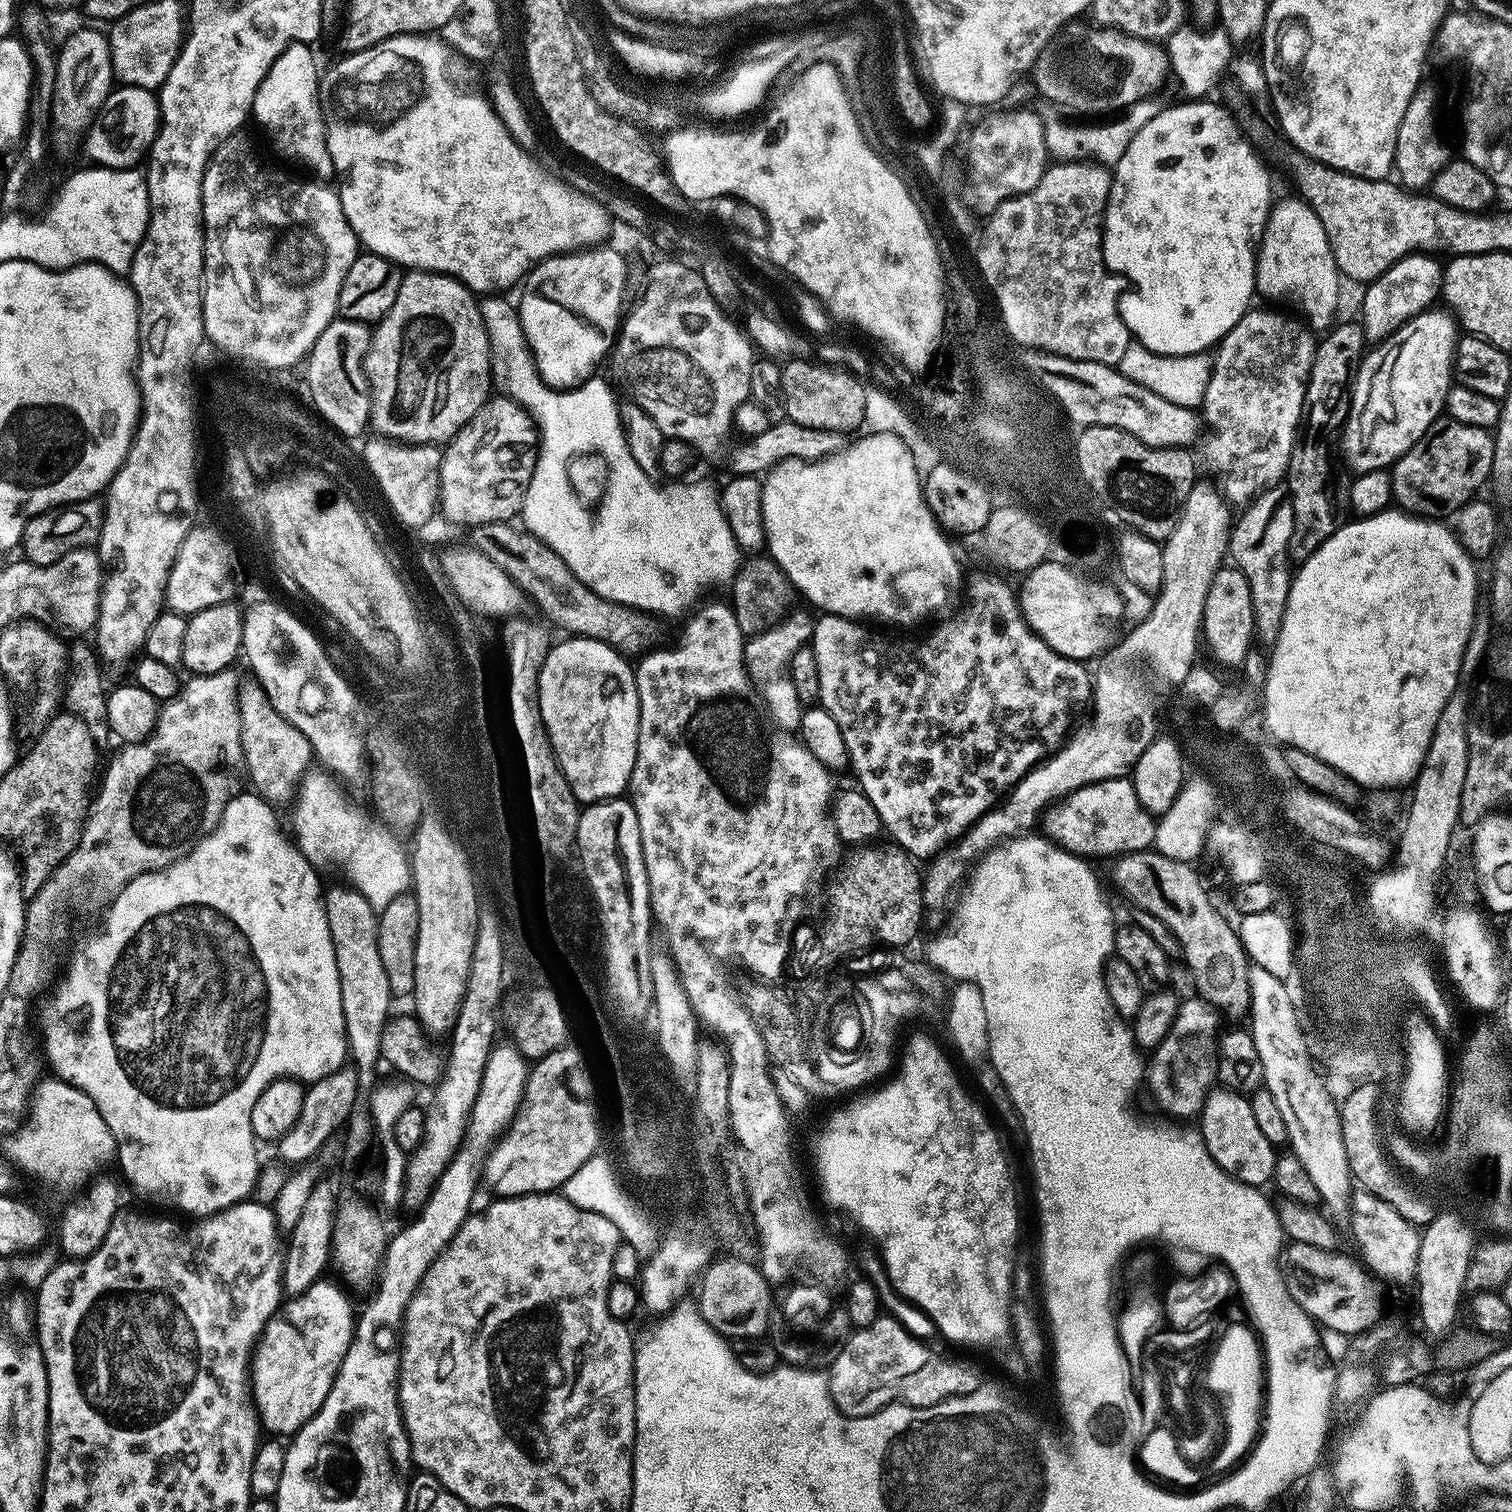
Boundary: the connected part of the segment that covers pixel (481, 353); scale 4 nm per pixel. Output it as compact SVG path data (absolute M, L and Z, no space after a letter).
M408 270L400 277L398 298L394 298L394 306L390 306L390 310L410 310L412 316L434 314L446 318L446 322L454 330L454 344L448 356L448 370L442 372L442 376L438 376L434 384L428 386L422 418L412 416L400 420L390 414L390 408L386 412L380 412L380 408L372 408L371 427L376 427L381 437L392 440L410 444L447 445L448 441L453 440L468 425L470 418L478 414L478 410L490 399L493 391L494 369L477 297L462 281L455 280L453 276L444 276L441 272Z

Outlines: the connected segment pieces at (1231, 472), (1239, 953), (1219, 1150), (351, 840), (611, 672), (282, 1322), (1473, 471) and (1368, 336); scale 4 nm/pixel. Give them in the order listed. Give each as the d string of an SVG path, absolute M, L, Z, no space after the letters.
M1264 306L1268 308L1256 307L1249 307L1244 317L1224 335L1223 340L1220 341L1218 347L1215 349L1210 382L1206 386L1206 394L1204 395L1204 403L1202 405L1202 413L1204 412L1202 420L1205 425L1208 423L1208 433L1205 431L1202 439L1199 441L1198 447L1200 446L1200 452L1198 451L1198 456L1202 461L1203 471L1205 468L1213 476L1211 479L1214 481L1215 487L1218 489L1220 495L1232 506L1235 506L1235 504L1240 504L1239 506L1251 504L1257 496L1267 493L1271 489L1268 488L1271 484L1276 484L1279 480L1281 483L1287 477L1290 454L1292 453L1292 448L1296 445L1302 423L1306 386L1310 378L1310 370L1314 366L1314 354L1316 353L1318 343L1317 337L1314 335L1312 329L1308 327L1307 323L1297 319L1295 315L1289 314L1284 310L1277 310L1272 306Z
M1155 850L1142 852L1126 852L1119 857L1116 868L1116 888L1141 912L1148 912L1154 918L1166 922L1170 930L1178 938L1178 942L1184 948L1183 961L1188 962L1188 968L1196 975L1196 988L1201 997L1209 1004L1230 1012L1249 1011L1249 997L1247 986L1247 972L1250 965L1248 958L1244 955L1244 949L1240 945L1237 931L1228 926L1222 920L1204 890L1204 884L1200 876L1195 872L1193 865L1186 861L1175 861L1173 858L1164 857Z
M1223 1086L1209 1092L1200 1109L1198 1131L1204 1139L1206 1150L1228 1176L1233 1176L1240 1184L1264 1186L1274 1174L1277 1149L1262 1134L1258 1122L1254 1119L1251 1099L1236 1090Z
M322 770L309 771L301 781L296 807L294 843L309 860L328 860L333 856L344 863L347 883L366 898L375 913L380 913L394 898L405 895L412 882L410 856L388 832L379 832L354 812L340 797L333 779Z
M572 636L564 638L561 644L553 643L545 658L545 666L543 671L546 673L546 680L552 683L552 720L556 723L555 731L551 733L550 739L558 753L560 768L568 775L568 780L572 784L575 794L585 804L595 804L597 800L610 800L620 798L629 791L632 782L632 771L634 770L634 762L638 754L638 742L640 741L640 699L638 698L638 686L636 685L636 673L633 665L615 648L604 644L601 640L592 640L588 636Z
M321 1278L301 1296L283 1301L276 1315L268 1319L254 1349L250 1384L263 1427L269 1433L295 1434L326 1402L334 1378L346 1358L346 1350L356 1330L358 1316L352 1300L328 1278Z
M1441 418L1436 420L1406 454L1392 465L1392 494L1395 503L1403 511L1421 518L1444 518L1461 508L1477 495L1484 483L1489 483L1494 462L1493 437L1489 429L1478 426L1466 426L1466 422Z
M1413 254L1403 256L1394 266L1385 270L1378 279L1371 281L1364 292L1364 301L1360 304L1359 323L1364 325L1364 338L1368 342L1385 340L1394 330L1398 330L1410 318L1414 318L1437 303L1444 287L1444 269L1441 261L1436 261L1432 254Z

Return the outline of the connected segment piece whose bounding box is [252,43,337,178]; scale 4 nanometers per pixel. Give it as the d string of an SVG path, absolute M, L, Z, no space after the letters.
M307 43L289 45L270 66L266 78L258 86L252 103L254 120L264 127L272 144L288 160L297 160L309 168L316 178L332 178L337 175L330 150L326 146L324 112L320 108L321 69L316 69L316 56Z

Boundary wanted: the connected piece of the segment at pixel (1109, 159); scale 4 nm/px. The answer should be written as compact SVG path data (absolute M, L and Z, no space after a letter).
M1145 98L1136 101L1115 117L1113 124L1100 124L1104 122L1080 122L1084 124L1067 124L1064 120L1048 120L1044 127L1048 151L1057 161L1095 160L1105 166L1114 166L1126 154L1126 146L1142 130L1142 126L1150 122L1161 112L1163 103Z

